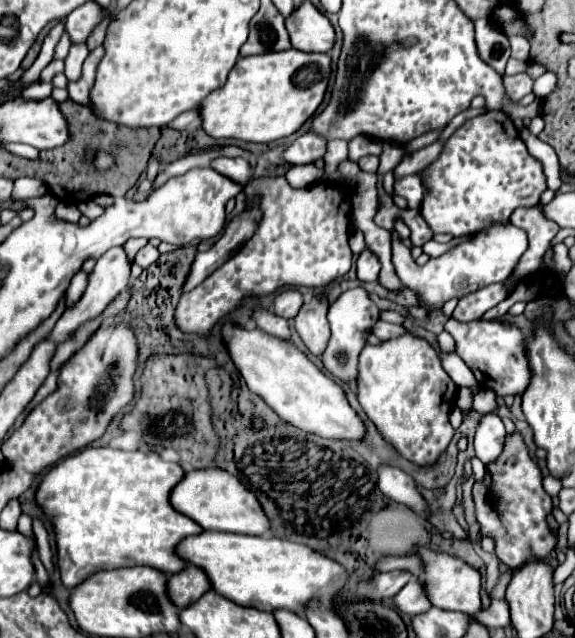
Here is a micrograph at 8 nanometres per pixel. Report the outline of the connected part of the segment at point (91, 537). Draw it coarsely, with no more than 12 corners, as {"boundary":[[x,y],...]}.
{"boundary":[[86,447],[42,479],[68,589],[186,569],[180,463]]}

